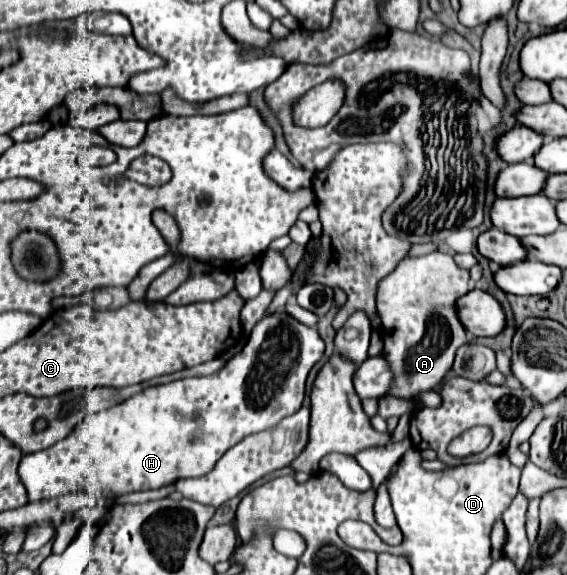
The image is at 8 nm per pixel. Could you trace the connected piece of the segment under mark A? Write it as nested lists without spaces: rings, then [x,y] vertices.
[[[432,252],[406,258],[390,276],[378,282],[378,314],[382,318],[384,356],[394,372],[390,396],[416,398],[420,392],[434,390],[450,372],[456,350],[466,344],[466,330],[456,316],[456,300],[468,292],[468,270],[460,268],[450,254]]]

